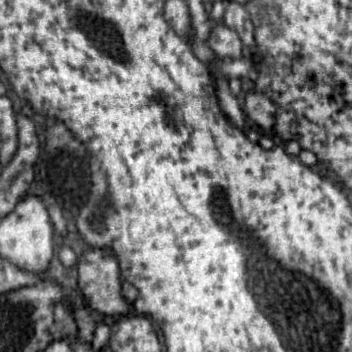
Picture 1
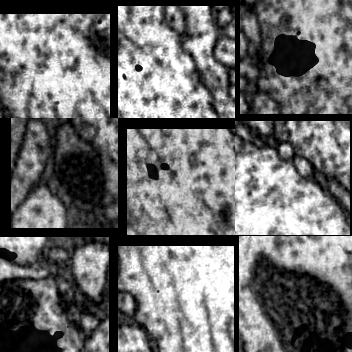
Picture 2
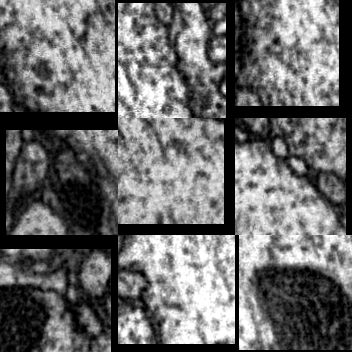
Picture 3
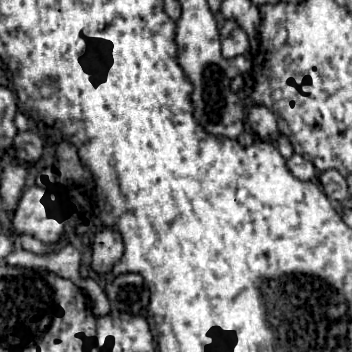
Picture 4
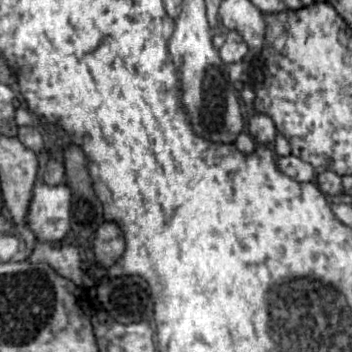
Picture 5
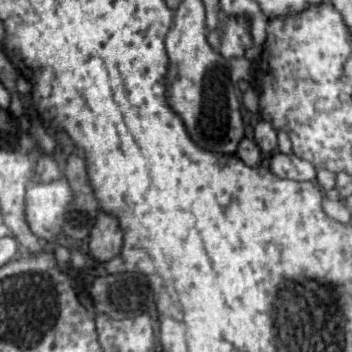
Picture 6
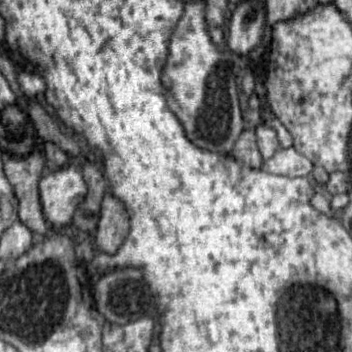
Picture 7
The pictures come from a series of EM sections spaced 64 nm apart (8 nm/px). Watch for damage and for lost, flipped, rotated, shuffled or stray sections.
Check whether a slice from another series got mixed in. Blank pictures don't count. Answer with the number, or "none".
none

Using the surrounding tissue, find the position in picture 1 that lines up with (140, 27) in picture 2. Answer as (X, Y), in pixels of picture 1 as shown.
(138, 29)

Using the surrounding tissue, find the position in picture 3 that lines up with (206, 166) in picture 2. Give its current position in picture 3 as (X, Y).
(186, 144)

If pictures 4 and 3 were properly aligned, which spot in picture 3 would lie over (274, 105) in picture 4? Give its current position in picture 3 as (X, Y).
(261, 94)

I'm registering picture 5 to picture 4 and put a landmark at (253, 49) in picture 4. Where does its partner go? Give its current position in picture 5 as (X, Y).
(251, 55)

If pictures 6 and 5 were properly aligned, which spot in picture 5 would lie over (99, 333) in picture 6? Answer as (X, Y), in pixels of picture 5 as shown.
(100, 335)

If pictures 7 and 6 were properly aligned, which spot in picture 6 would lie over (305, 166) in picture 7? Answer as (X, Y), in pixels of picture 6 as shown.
(306, 169)

